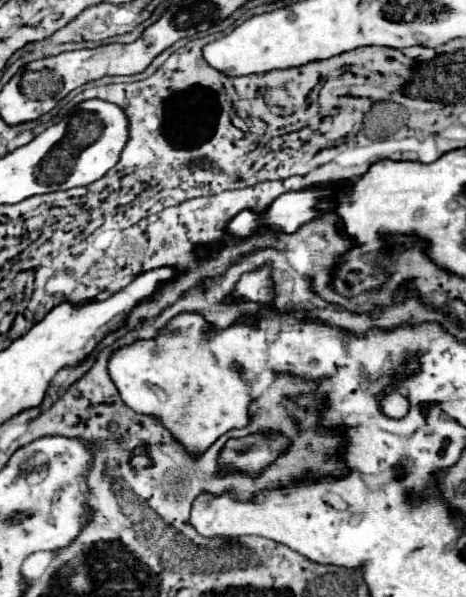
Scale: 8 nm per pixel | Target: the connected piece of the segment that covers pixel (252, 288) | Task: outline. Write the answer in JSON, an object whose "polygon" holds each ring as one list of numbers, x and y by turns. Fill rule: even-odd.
{"polygon":[[262,267,260,271,246,273,242,275,240,283,236,285,236,295,242,299,258,301,258,303,268,303,272,301,272,269]]}

